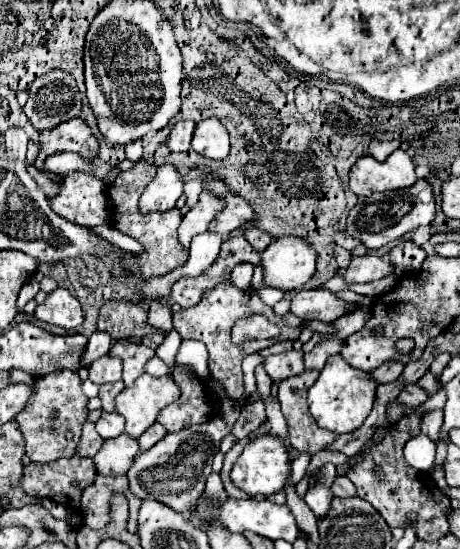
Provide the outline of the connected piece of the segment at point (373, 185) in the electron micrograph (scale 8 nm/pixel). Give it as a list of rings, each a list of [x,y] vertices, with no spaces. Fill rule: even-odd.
[[[396,149],[386,161],[378,163],[374,157],[362,157],[350,171],[350,189],[358,197],[376,191],[392,191],[412,187],[416,183],[414,163],[406,151]]]

